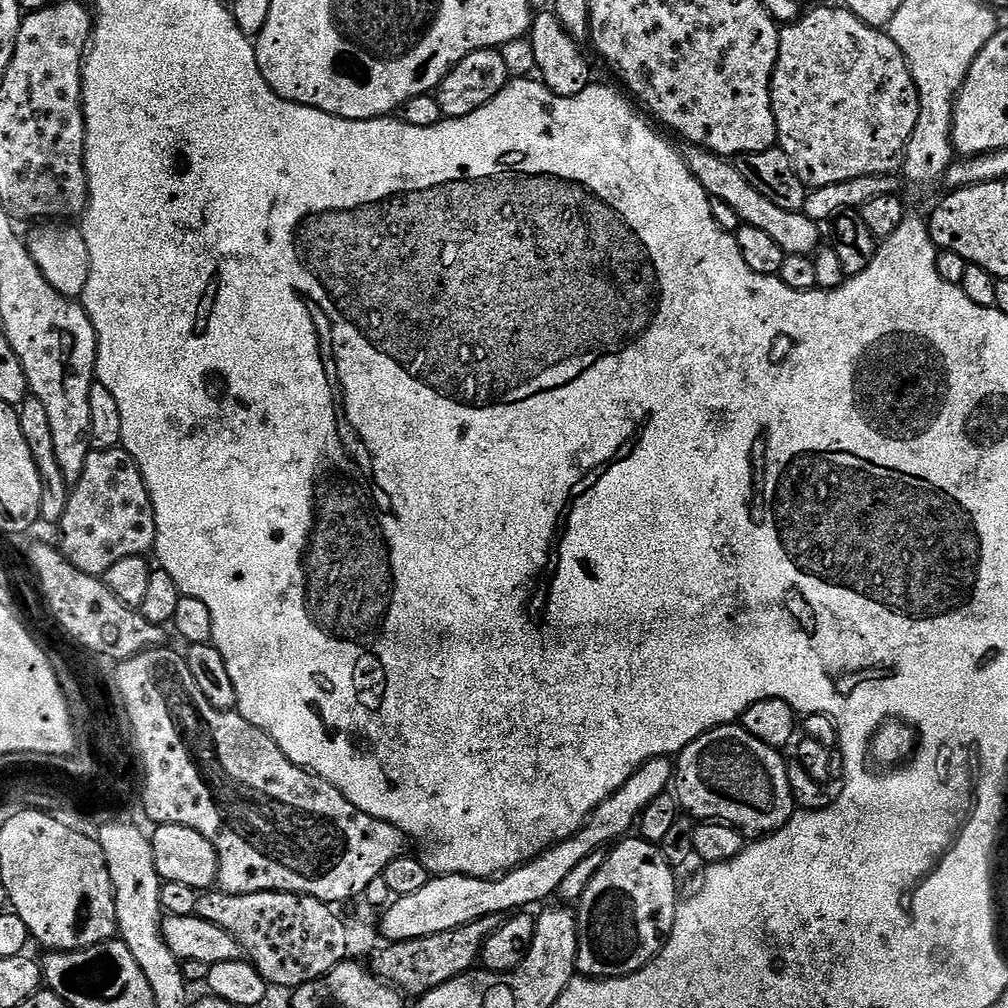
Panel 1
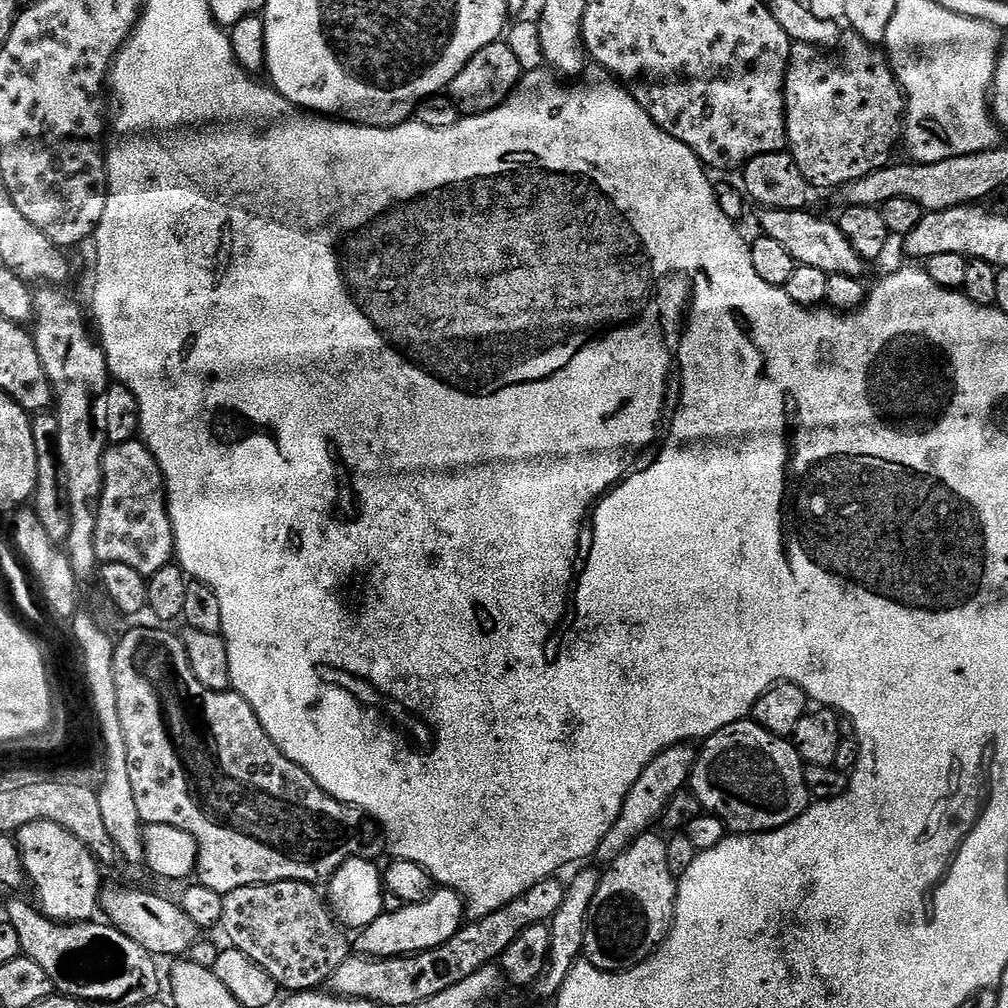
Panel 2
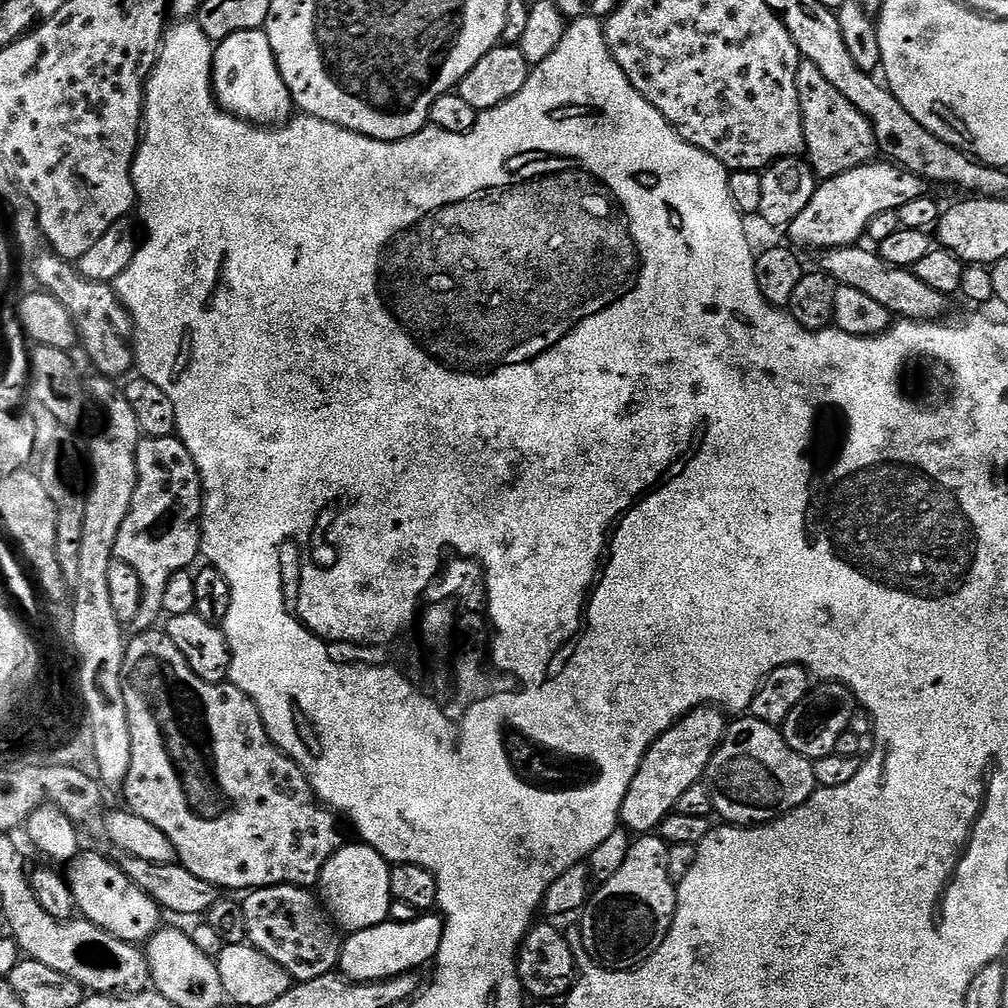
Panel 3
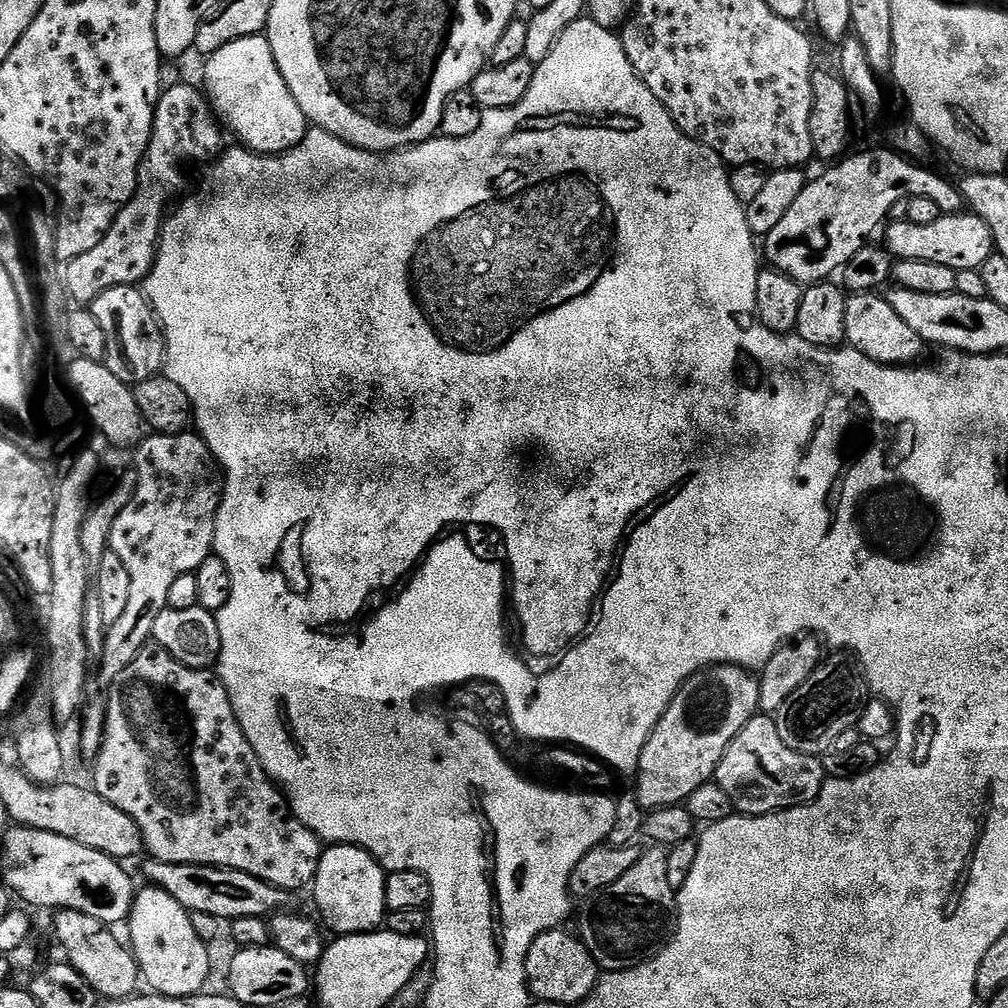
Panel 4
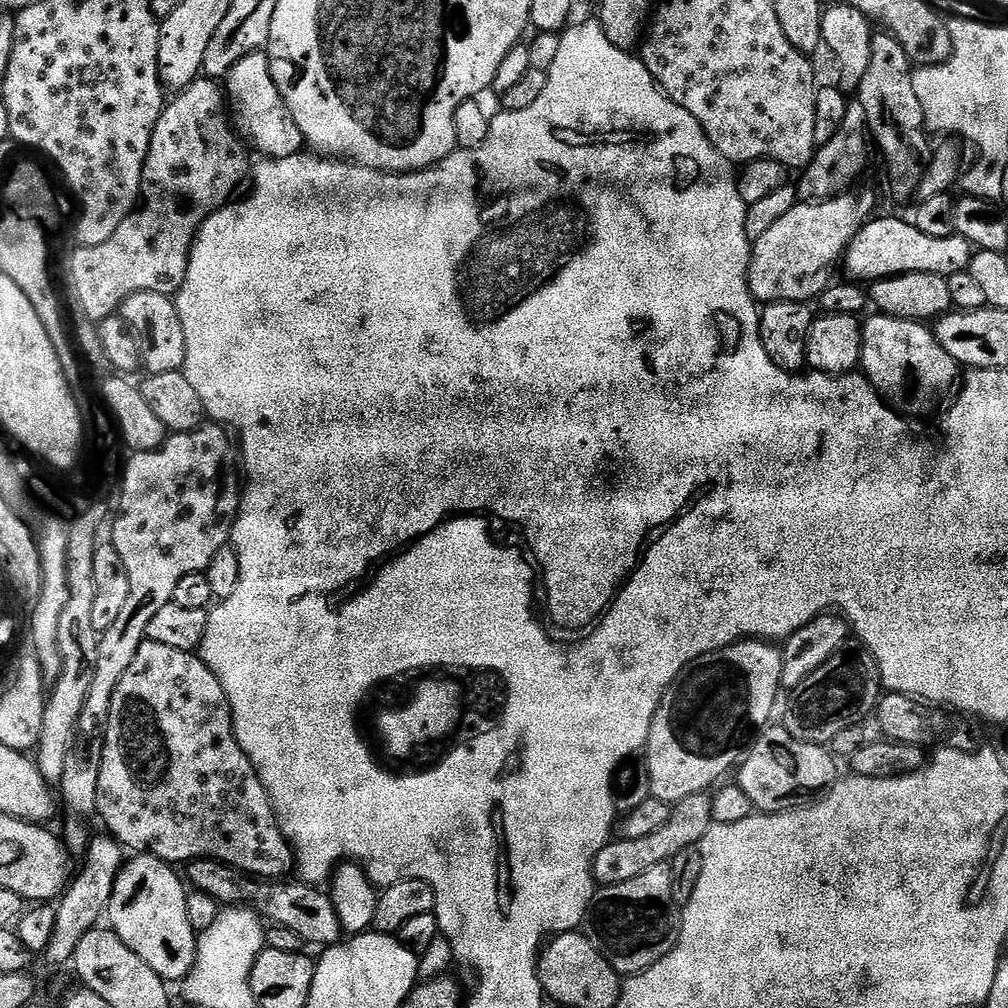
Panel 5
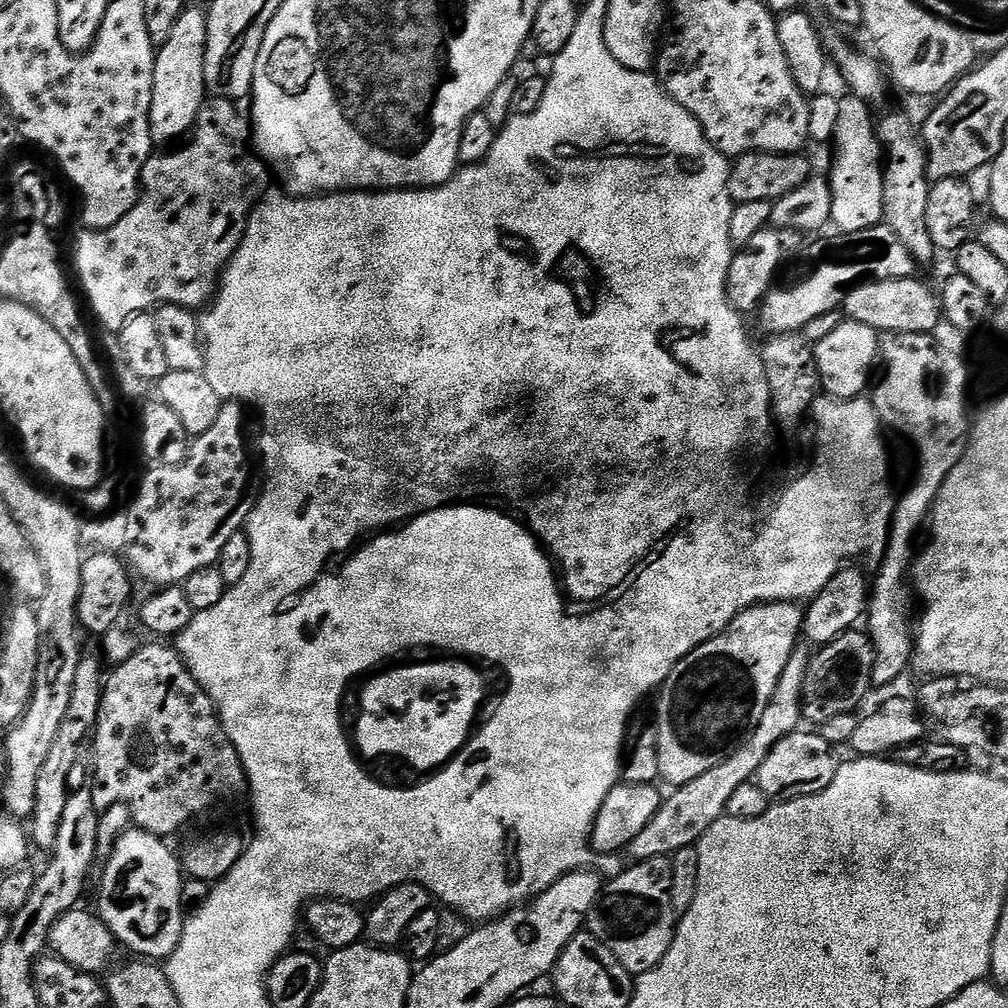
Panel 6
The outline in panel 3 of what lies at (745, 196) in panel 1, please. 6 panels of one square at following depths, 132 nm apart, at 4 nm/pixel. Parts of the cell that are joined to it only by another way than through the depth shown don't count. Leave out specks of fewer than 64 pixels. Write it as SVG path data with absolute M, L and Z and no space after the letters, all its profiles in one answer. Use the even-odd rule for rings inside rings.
M849 246L847 248L830 248L819 253L819 271L832 277L837 285L845 284L854 286L854 290L862 290L862 294L870 294L874 302L882 302L886 310L893 317L905 320L931 320L939 321L944 312L946 297L938 294L938 290L930 290L926 282L918 282L918 278L911 270L890 266L880 257L879 251L861 246Z

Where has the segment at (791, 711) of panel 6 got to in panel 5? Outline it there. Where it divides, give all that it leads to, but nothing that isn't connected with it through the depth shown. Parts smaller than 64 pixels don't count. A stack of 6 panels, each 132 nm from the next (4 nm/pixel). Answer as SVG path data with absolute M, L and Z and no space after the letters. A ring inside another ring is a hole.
M699 792L690 798L682 798L677 804L671 805L670 818L665 824L658 826L652 834L646 834L644 838L634 838L633 840L609 839L608 843L602 846L602 850L598 850L592 863L592 876L597 885L630 882L630 878L650 870L650 866L668 864L674 858L674 854L686 850L686 846L699 845L700 840L713 824L710 814L711 805L711 795L708 792Z

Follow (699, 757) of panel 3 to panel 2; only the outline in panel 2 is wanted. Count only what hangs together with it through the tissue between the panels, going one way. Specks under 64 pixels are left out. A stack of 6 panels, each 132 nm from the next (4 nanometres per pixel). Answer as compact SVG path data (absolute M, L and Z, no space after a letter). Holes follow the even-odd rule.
M676 744L673 748L659 752L650 762L650 766L646 766L646 770L642 770L642 774L638 774L634 786L630 786L630 790L626 794L624 805L614 826L610 826L610 834L606 834L606 838L602 838L602 842L598 846L595 859L601 860L601 865L607 866L618 859L636 839L651 829L648 828L651 824L655 825L659 821L670 798L674 798L674 794L678 794L689 783L692 775L692 763L696 761L696 753L695 747L688 744Z

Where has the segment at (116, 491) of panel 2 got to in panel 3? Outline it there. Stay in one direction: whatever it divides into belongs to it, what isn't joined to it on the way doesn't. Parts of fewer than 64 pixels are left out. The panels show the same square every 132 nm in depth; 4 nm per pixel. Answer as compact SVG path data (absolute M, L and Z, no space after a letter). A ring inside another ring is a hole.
M150 436L141 439L136 448L136 489L130 502L130 510L126 514L126 522L122 522L122 530L118 530L115 559L126 562L138 573L142 581L142 606L132 619L131 627L136 632L146 632L153 627L156 619L161 619L164 607L162 593L166 590L166 582L174 578L176 572L191 569L196 556L201 555L200 529L204 511L204 483L200 481L200 471L180 437Z

